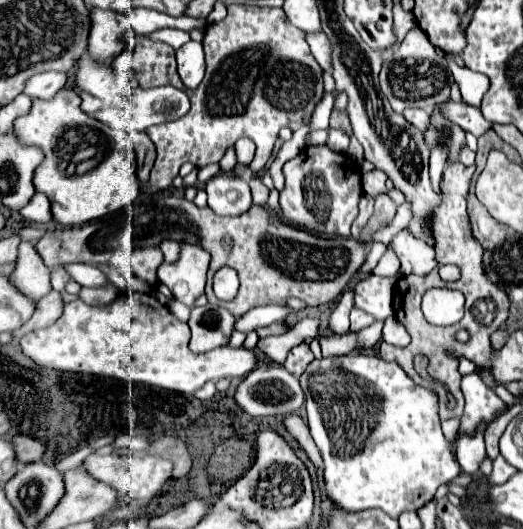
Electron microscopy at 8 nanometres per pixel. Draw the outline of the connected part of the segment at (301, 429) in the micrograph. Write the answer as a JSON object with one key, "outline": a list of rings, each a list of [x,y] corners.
{"outline":[[[286,415],[286,417],[284,417],[284,425],[286,425],[286,429],[298,439],[298,443],[306,449],[308,457],[310,457],[310,459],[314,461],[314,465],[318,467],[320,487],[322,487],[322,457],[320,457],[314,441],[312,441],[312,437],[310,437],[310,431],[308,431],[308,425],[306,425],[304,417],[300,417],[300,415]]]}

